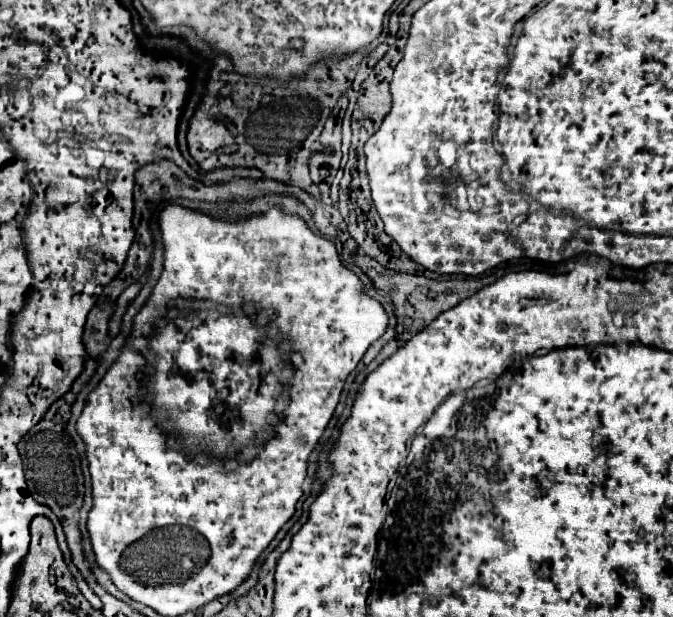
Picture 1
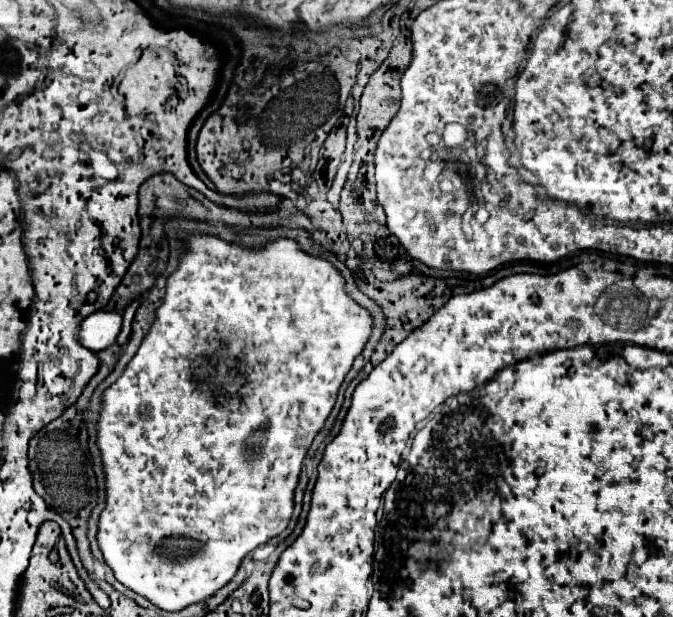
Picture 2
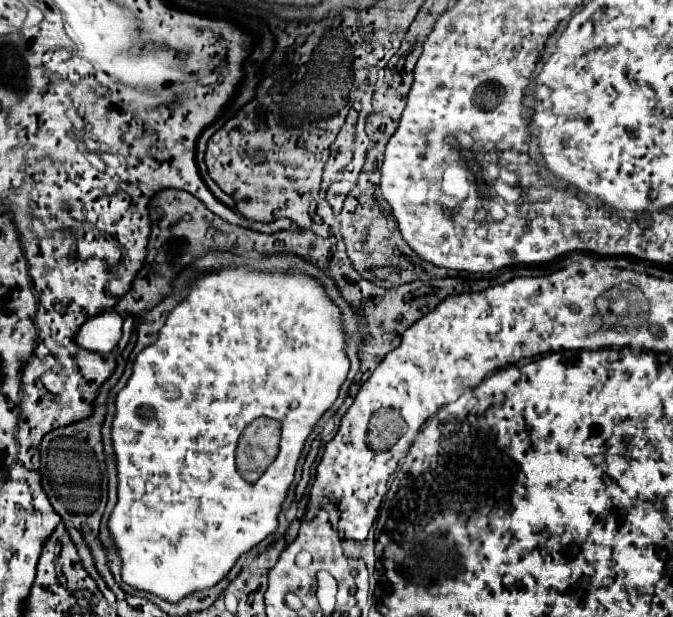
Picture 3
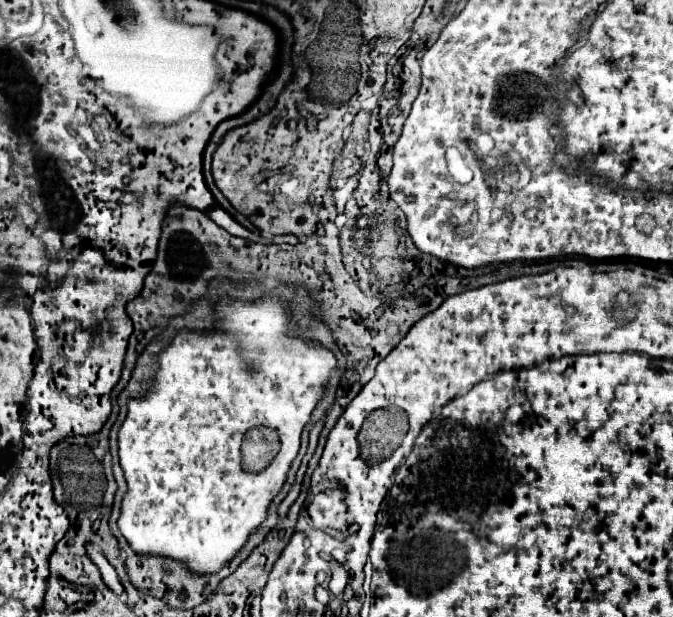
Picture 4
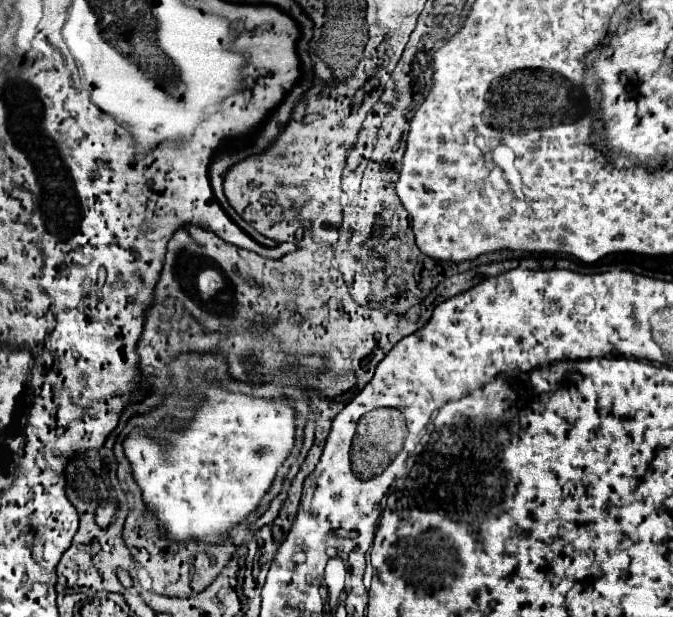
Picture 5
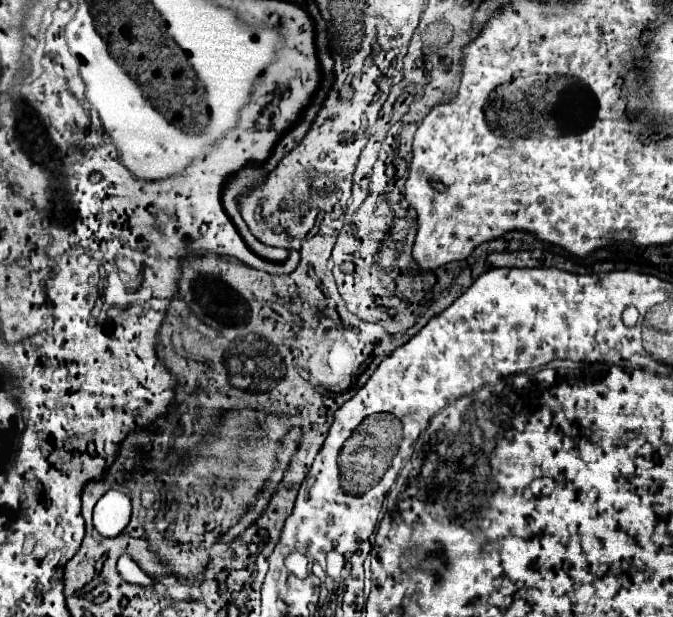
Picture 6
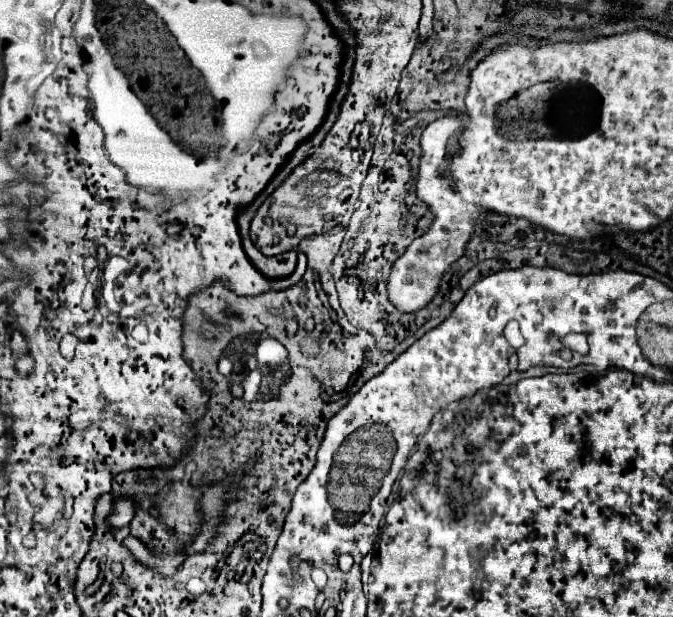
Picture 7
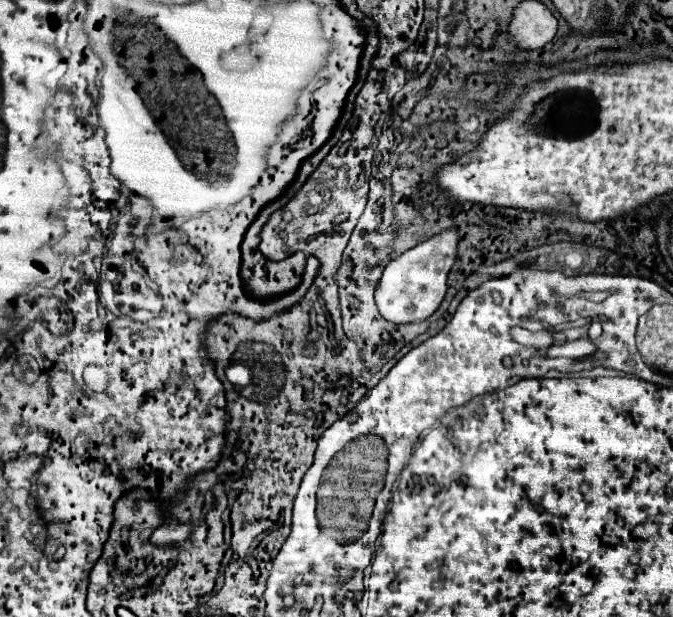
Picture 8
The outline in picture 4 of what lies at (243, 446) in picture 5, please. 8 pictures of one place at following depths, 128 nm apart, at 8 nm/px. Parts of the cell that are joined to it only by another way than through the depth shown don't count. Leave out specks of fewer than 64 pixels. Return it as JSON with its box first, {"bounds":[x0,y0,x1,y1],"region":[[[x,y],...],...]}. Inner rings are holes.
{"bounds":[118,296,336,574],"region":[[[270,296],[262,302],[256,304],[242,304],[242,302],[232,302],[232,300],[224,300],[216,304],[216,314],[220,318],[220,332],[214,334],[196,334],[196,332],[188,332],[182,330],[172,342],[170,346],[158,356],[158,374],[154,380],[154,386],[148,392],[148,398],[142,400],[132,400],[128,404],[128,416],[120,428],[118,434],[118,446],[120,446],[120,466],[124,470],[126,482],[128,482],[128,494],[124,496],[122,502],[122,516],[118,520],[120,532],[126,536],[130,548],[138,554],[160,554],[160,556],[170,556],[182,564],[186,564],[190,570],[198,572],[198,574],[214,574],[218,572],[248,540],[248,536],[260,526],[260,522],[266,518],[266,510],[272,502],[272,498],[278,494],[278,490],[282,488],[284,480],[286,480],[286,472],[292,464],[292,460],[298,454],[300,448],[300,432],[304,430],[304,426],[310,420],[312,410],[316,408],[318,400],[322,398],[322,390],[324,384],[328,382],[328,376],[332,374],[332,370],[336,368],[336,358],[334,354],[316,344],[316,342],[306,342],[302,338],[294,338],[288,336],[290,332],[290,314],[284,308],[284,302]],[[266,426],[278,432],[278,438],[282,440],[282,448],[276,454],[276,458],[272,460],[272,464],[268,466],[268,470],[262,472],[246,472],[242,468],[242,456],[240,456],[240,442],[242,442],[245,433],[254,427]]]}

